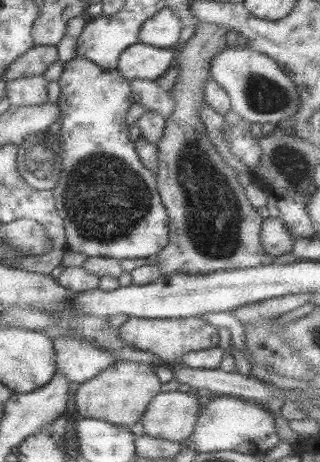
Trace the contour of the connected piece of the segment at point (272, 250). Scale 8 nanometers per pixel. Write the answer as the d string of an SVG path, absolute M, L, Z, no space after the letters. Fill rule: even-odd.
M270 217L263 219L262 228L259 230L259 243L266 255L276 258L289 253L293 238L282 220Z

